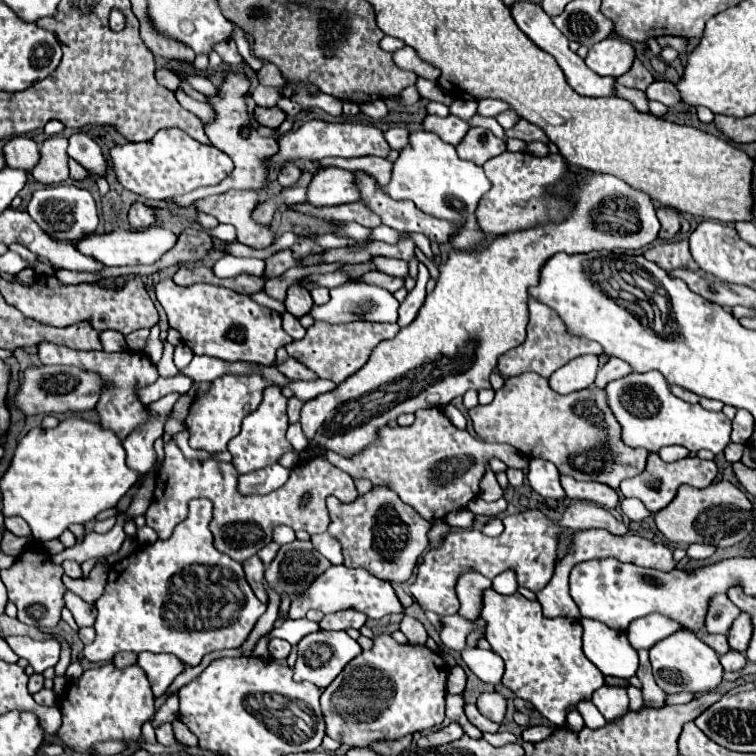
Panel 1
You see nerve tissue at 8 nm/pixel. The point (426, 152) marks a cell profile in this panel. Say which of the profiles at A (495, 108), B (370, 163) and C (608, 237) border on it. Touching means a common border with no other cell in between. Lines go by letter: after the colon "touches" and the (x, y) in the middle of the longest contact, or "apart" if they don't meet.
A: apart
B: touches (391, 174)
C: touches (471, 249)

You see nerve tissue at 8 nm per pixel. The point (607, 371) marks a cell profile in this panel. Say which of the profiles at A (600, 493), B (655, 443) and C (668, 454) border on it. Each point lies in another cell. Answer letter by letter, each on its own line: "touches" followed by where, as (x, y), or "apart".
A: apart
B: touches (617, 379)
C: apart

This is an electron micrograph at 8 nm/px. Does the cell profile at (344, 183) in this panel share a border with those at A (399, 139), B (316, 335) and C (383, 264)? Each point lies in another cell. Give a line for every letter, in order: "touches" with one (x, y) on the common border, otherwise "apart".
A: apart
B: apart
C: apart

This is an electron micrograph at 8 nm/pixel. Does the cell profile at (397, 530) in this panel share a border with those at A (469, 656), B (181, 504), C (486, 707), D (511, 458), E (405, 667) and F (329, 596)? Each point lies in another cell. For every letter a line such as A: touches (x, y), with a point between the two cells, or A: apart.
A: apart
B: touches (340, 501)
C: apart
D: touches (410, 507)
E: apart
F: touches (370, 573)

